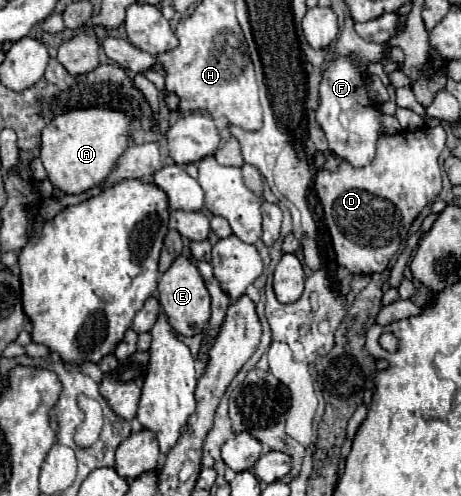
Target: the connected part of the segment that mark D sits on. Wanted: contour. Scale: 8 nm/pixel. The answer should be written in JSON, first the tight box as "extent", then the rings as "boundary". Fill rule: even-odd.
{"extent":[315,127,445,273],"boundary":[[[421,127],[377,139],[375,159],[365,167],[353,167],[341,159],[335,173],[317,171],[315,191],[323,205],[337,263],[351,273],[381,273],[399,251],[411,223],[427,203],[441,193],[439,155],[445,149],[445,129]]]}

